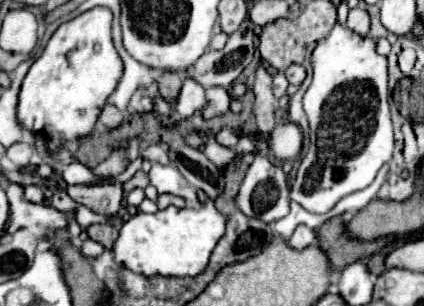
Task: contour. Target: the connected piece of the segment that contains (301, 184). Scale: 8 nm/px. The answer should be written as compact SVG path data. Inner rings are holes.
M336 24L326 38L316 42L312 54L312 68L314 78L304 94L304 110L310 122L310 148L300 162L296 180L292 182L290 198L304 206L308 212L328 212L336 206L340 198L370 186L382 164L386 164L392 158L394 136L386 86L388 62L386 56L380 56L376 52L376 40L368 36L360 38L346 26Z

